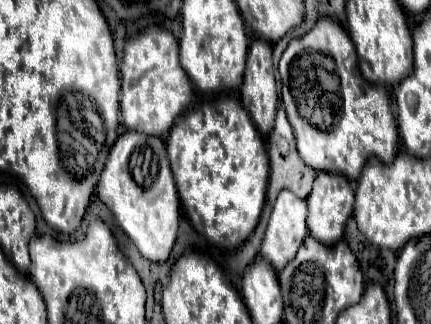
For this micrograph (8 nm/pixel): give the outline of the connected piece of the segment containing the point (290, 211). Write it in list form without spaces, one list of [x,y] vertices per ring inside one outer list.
[[[280,192],[276,204],[274,204],[274,210],[272,210],[272,216],[268,220],[268,228],[266,228],[266,234],[264,234],[264,240],[262,240],[262,246],[260,246],[260,256],[266,258],[278,272],[296,256],[300,244],[304,242],[304,238],[308,236],[308,226],[306,226],[306,200],[300,200],[294,192]]]

